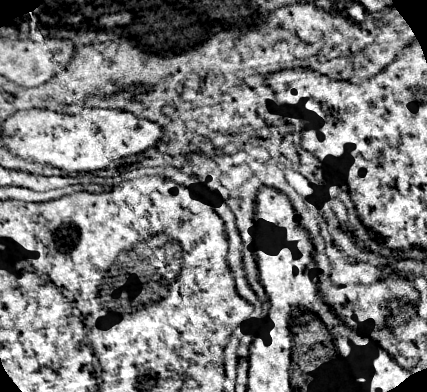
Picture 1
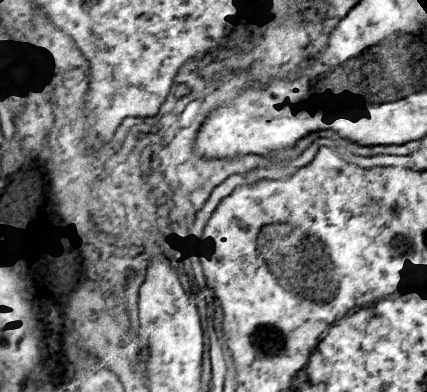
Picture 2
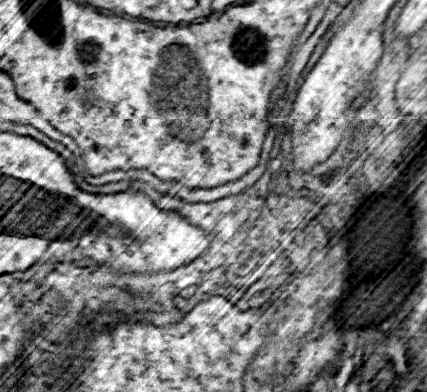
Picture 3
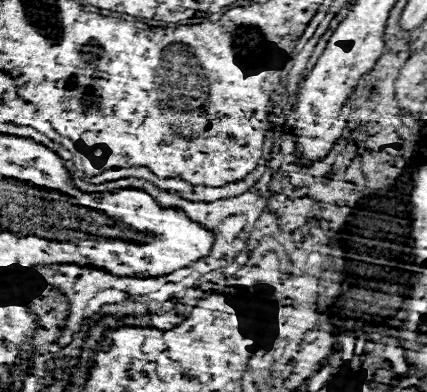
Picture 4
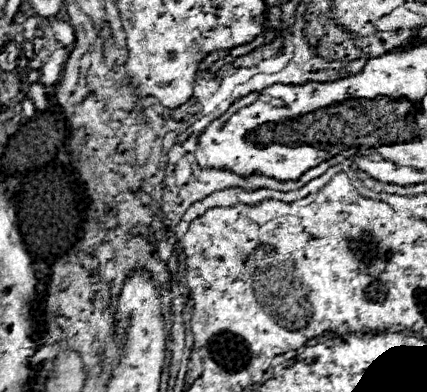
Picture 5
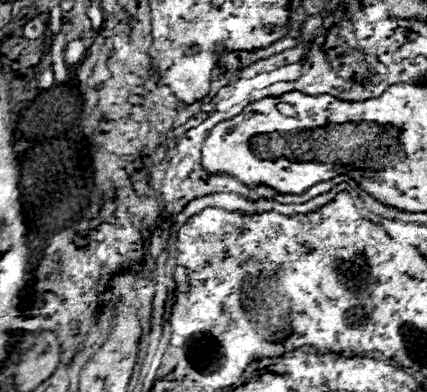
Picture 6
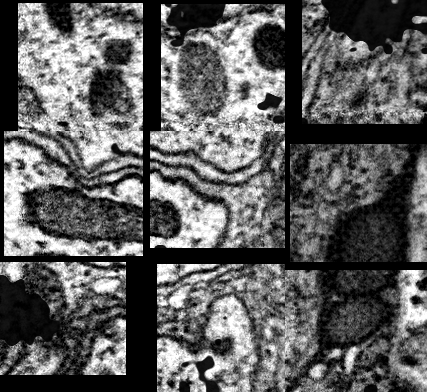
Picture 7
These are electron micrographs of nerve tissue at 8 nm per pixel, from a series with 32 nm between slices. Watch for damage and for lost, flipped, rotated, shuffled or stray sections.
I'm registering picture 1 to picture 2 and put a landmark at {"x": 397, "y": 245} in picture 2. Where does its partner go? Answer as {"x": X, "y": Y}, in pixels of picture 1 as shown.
{"x": 147, "y": 373}

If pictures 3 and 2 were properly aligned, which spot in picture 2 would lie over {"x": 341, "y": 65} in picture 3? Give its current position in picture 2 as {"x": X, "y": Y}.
{"x": 180, "y": 376}

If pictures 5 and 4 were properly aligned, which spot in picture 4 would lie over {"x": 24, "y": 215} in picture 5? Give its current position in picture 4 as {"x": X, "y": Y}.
{"x": 398, "y": 243}

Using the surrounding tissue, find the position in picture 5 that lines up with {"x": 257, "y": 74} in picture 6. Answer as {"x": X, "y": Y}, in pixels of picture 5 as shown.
{"x": 238, "y": 69}

